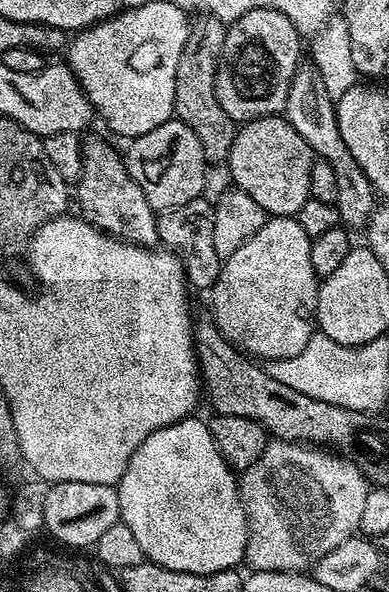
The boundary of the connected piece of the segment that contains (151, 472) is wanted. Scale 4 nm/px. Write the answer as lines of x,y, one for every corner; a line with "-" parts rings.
183,419
174,422
173,425
165,425
163,429
157,429
132,455
128,467
124,471
121,481
116,488
118,490
118,511
120,521
132,529
136,540
142,548
144,558
147,562
163,565
165,569
180,571
181,573
219,573
225,569
234,569
243,564
246,555
246,509
242,506
240,496
240,485
236,480
226,460
220,455
216,443
210,434
209,424
205,420

